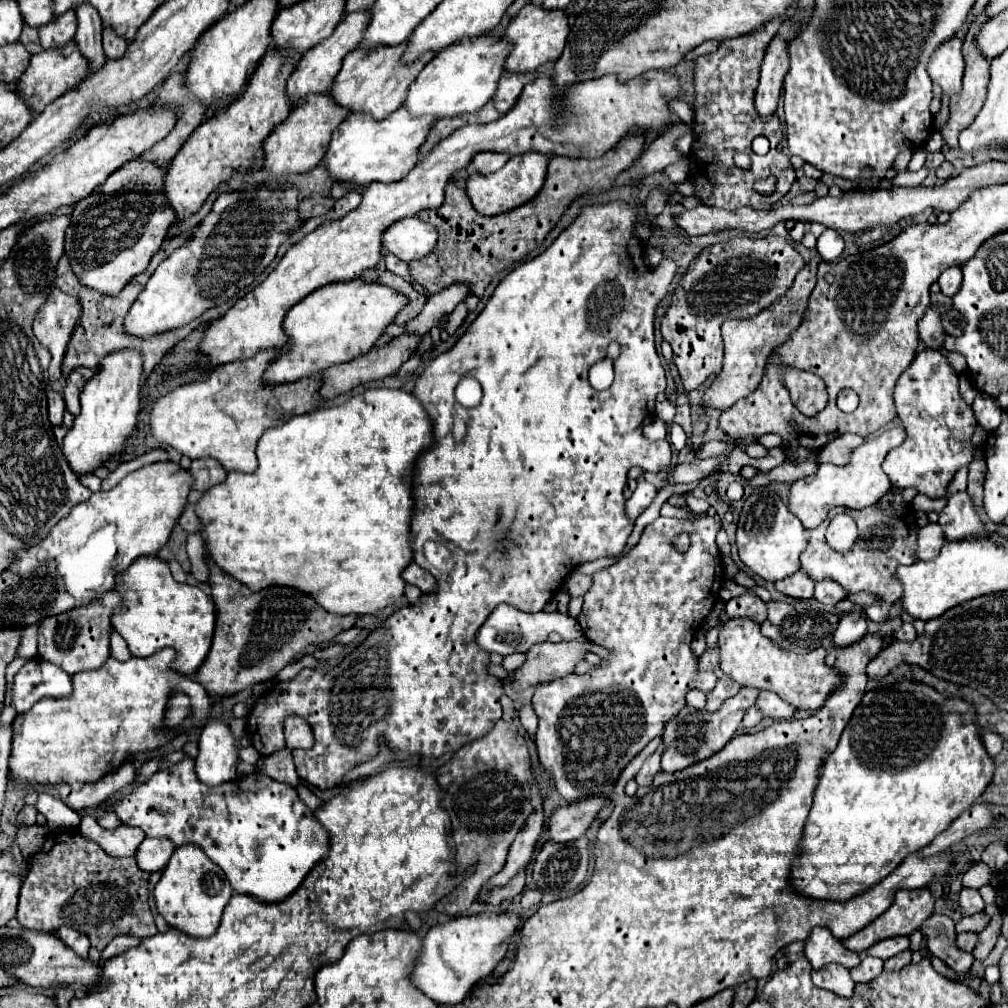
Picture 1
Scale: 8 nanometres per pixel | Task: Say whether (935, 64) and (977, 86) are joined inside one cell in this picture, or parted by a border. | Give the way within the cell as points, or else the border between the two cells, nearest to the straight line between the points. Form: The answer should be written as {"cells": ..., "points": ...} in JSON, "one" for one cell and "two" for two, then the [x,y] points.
{"cells":"two","points":[[954,101],[961,94],[964,70],[966,67],[962,52],[962,42]]}

